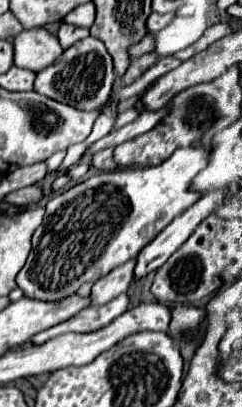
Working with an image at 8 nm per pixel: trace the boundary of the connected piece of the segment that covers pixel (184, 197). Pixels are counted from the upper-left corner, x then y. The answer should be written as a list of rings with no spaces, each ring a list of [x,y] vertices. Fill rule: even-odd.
[[[185,147],[177,149],[167,161],[155,167],[125,167],[111,173],[97,173],[83,183],[77,183],[69,191],[53,197],[45,207],[45,219],[33,235],[33,249],[25,267],[19,271],[17,285],[27,297],[41,301],[59,301],[73,295],[81,283],[97,281],[117,265],[123,265],[135,257],[151,239],[155,239],[163,227],[167,227],[181,211],[195,203],[203,193],[193,191],[191,183],[195,175],[207,167],[211,147]]]

